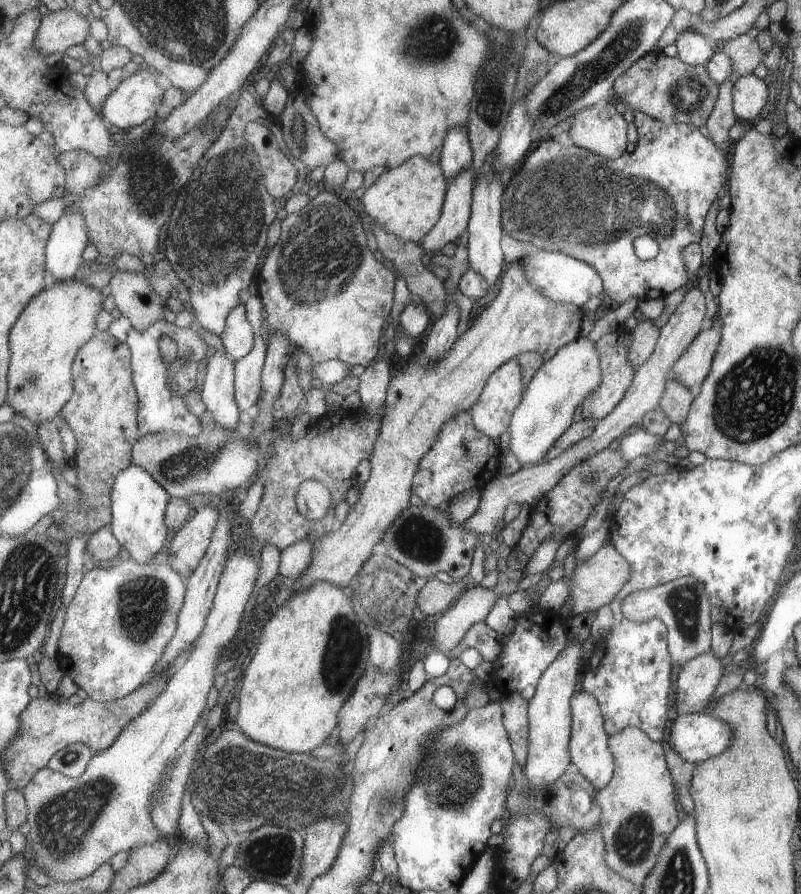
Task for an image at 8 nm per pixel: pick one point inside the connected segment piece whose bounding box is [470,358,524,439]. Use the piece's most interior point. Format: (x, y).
(502, 391)

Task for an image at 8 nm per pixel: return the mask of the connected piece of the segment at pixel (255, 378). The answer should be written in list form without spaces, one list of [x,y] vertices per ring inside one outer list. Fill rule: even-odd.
[[[257,334],[253,350],[236,361],[236,401],[241,410],[253,412],[262,396],[262,374],[268,353],[268,342]]]

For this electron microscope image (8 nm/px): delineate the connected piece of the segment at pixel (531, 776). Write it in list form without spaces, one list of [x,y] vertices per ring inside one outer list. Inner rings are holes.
[[[567,641],[563,650],[546,671],[542,673],[541,679],[537,683],[537,691],[527,704],[527,762],[522,768],[522,774],[527,778],[529,784],[529,794],[537,792],[539,788],[545,788],[547,784],[554,782],[565,773],[565,768],[569,766],[569,752],[567,752],[567,742],[569,739],[569,696],[573,695],[575,688],[575,676],[581,671],[581,643],[571,643]]]

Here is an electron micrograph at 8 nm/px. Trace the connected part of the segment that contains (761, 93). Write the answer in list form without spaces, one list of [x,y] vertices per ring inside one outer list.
[[[753,73],[737,78],[731,88],[733,115],[735,119],[748,124],[753,123],[753,118],[755,118],[757,114],[760,114],[761,108],[763,108],[765,102],[767,102],[767,94],[769,94],[769,92],[767,91],[765,82],[763,82],[760,77],[753,76]]]

